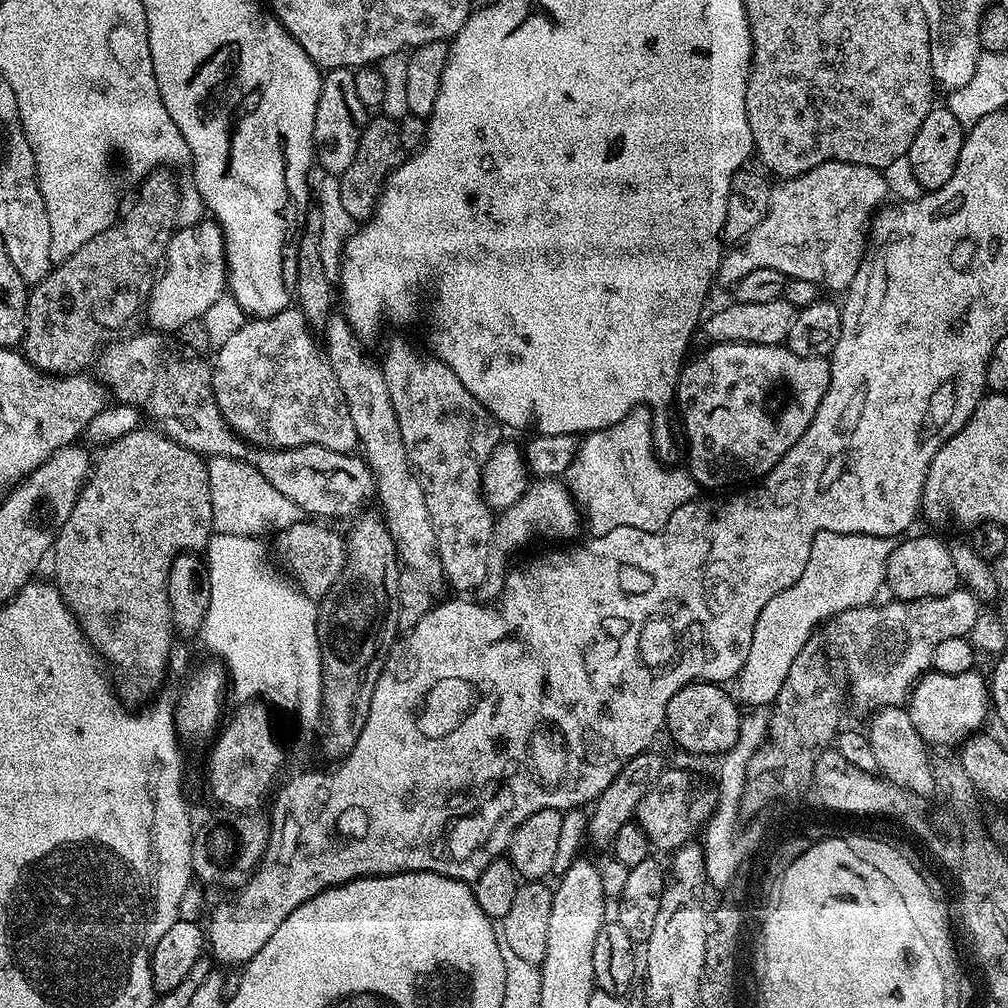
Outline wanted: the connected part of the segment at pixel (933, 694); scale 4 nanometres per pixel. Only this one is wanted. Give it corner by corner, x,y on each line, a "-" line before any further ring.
929,670
917,680
906,701
906,707
910,722
914,722
914,730
922,734
925,744
937,744
940,748
948,748
956,743
959,745
985,727
984,719
990,716
988,681
978,673
973,670
966,674
942,674

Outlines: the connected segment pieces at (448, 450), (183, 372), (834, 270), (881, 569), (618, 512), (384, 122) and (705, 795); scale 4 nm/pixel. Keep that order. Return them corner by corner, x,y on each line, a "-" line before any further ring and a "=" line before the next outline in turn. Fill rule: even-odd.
392,336
388,340
388,345
384,348
384,360
382,359
382,367
384,377
386,378
386,386
390,390
390,402
394,406
394,418
398,418
398,430
402,430
402,446
406,446
406,454
412,463
412,469
416,471
418,482
422,486
422,494
426,494
426,510
430,510
430,522
434,522
434,534
436,535
436,549
438,550
438,558
442,562
442,570
444,571
444,579
447,587
452,587
456,594
472,594
479,589
480,584
488,576
490,567
490,559
488,560
488,548
493,547
492,529
494,527
494,510
484,501
484,494
480,490
482,482
482,470
486,458
490,458
490,454
502,442
502,425
499,420
495,420
490,414
490,410
486,410
486,406
482,406
482,402
478,402
478,398
474,398
474,394
470,394
470,390
466,390
466,386
462,382
462,378
458,378
458,374
454,374
454,370
450,370
450,366
446,366
436,356
429,354
427,351
419,352
414,345
408,340
403,340
400,336
=
143,331
130,339
130,342
118,342
107,345
99,353
101,381
106,382
117,401
121,404
132,404
148,416
153,425
159,428
171,440
177,440
191,452
198,452
205,458
221,456
224,460
240,460
245,465
254,467
280,494
290,498
300,507
301,513
312,518
328,518
324,516
348,516
359,513
364,503
373,499
376,491
376,475
364,461
363,455
352,452
335,452
326,446
307,444
301,448
261,448
243,440
229,426
212,389
212,364
204,361
198,353
186,345
176,345
171,335
157,331
=
831,160
801,176
781,179
777,183
780,185
770,191
766,218
762,218
760,225
739,246
729,247
721,257
719,283
734,286
746,278
750,270
778,270
788,280
814,282
817,289
829,288
832,292
843,293
854,282
854,274
858,274
868,243
870,221
885,207
888,180
884,176
887,175
878,168
=
819,532
812,539
802,578
794,586
786,586
786,590
774,594
762,606
762,614
758,614
754,638
750,638
750,654
746,654
742,670
730,684
736,703
749,709
771,705
778,690
782,690
782,682
786,682
786,673
798,650
813,639
812,631
840,612
871,605
879,597
876,595
885,587
893,547
893,541
886,536
=
639,404
628,411
626,418
614,422
609,428
587,433
581,439
578,454
568,467
566,483
582,513
583,523
592,536
610,534
610,530
618,526
634,526
638,530
661,532
666,522
670,522
670,514
674,514
674,510
697,499
698,485
695,478
683,467
667,468
664,465
667,463
658,455
654,447
652,414
653,409
647,404
=
383,114
373,116
376,117
368,125
365,123
361,127
360,145
354,162
348,167
348,171
339,177
343,209
356,222
363,222
372,215
384,181
406,159
402,150
402,138
398,138
399,123
=
665,767
664,773
642,794
642,800
636,804
634,823
644,832
649,845
665,854
671,854
687,843
693,836
692,820
701,826
707,825
717,806
717,793
710,787
696,788
692,792
692,804
688,801
688,791
692,780
680,768

